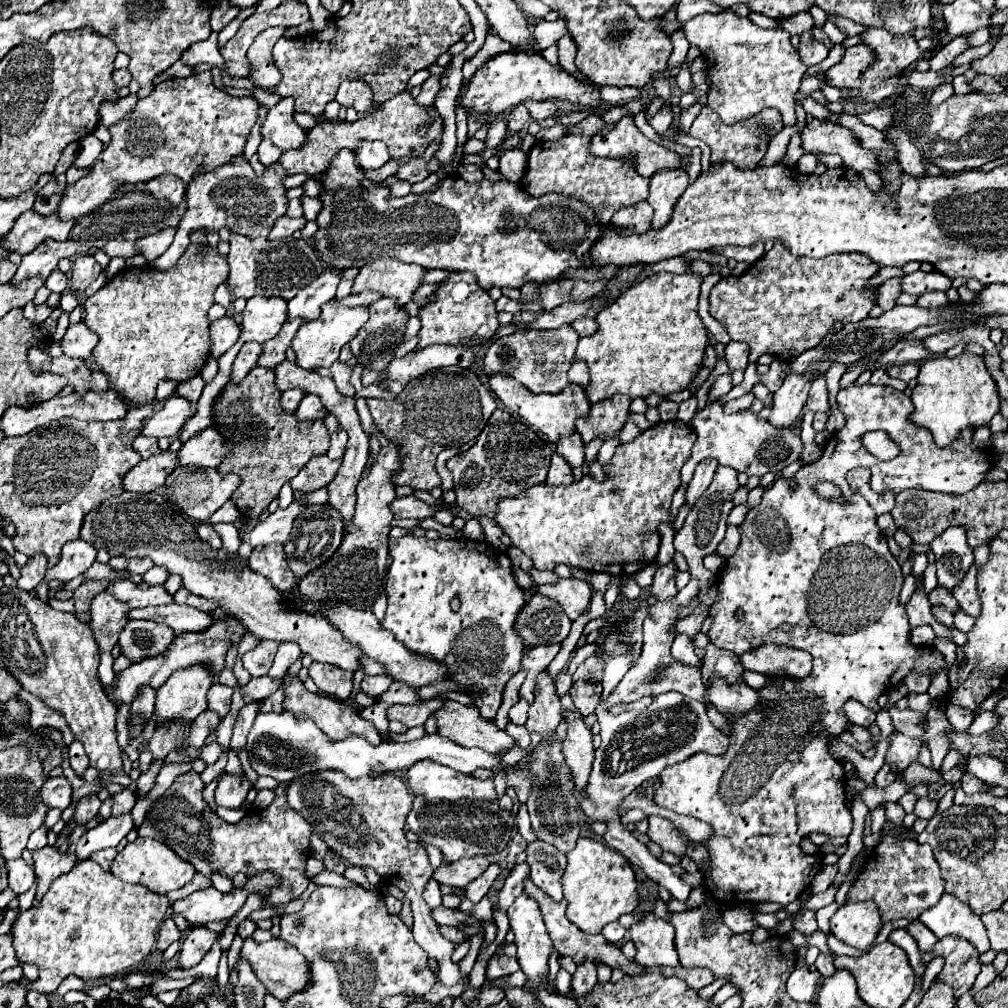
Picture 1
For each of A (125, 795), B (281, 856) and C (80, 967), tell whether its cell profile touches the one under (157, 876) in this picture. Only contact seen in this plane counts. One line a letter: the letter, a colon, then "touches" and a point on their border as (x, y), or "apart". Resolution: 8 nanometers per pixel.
A: apart
B: touches (171, 850)
C: touches (136, 883)

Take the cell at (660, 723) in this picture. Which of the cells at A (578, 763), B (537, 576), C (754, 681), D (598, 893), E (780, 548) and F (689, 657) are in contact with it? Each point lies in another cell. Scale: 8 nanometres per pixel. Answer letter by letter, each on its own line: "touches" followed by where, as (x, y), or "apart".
A: touches (588, 778)
B: apart
C: apart
D: touches (618, 852)
E: touches (696, 754)
F: apart

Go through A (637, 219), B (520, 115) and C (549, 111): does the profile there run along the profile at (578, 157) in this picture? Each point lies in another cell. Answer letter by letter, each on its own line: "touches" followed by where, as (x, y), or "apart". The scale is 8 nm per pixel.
A: touches (625, 206)
B: apart
C: apart

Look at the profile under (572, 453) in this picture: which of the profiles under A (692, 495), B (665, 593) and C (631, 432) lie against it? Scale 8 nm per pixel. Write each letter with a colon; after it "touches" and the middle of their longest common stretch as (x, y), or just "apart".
A: apart
B: apart
C: apart

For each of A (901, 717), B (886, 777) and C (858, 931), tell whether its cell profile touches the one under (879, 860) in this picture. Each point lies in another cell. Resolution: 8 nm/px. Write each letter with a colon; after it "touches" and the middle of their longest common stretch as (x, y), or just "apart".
A: apart
B: apart
C: touches (873, 902)

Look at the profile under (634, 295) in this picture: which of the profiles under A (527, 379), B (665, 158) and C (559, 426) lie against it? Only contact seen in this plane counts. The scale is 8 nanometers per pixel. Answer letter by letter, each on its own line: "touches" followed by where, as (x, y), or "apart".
A: touches (575, 347)
B: apart
C: touches (585, 397)

